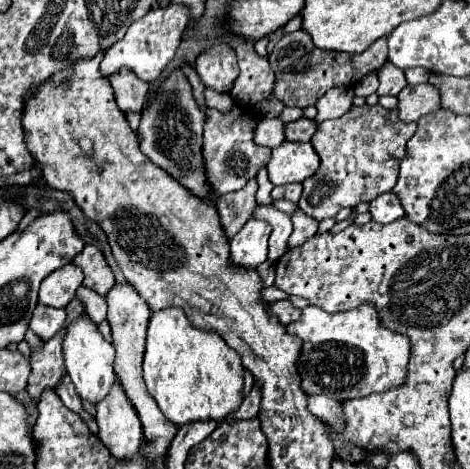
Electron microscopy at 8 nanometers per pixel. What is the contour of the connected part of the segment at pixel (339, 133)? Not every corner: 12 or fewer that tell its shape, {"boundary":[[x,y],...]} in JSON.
{"boundary":[[353,106],[321,122],[299,208],[317,222],[395,186],[415,124]]}

